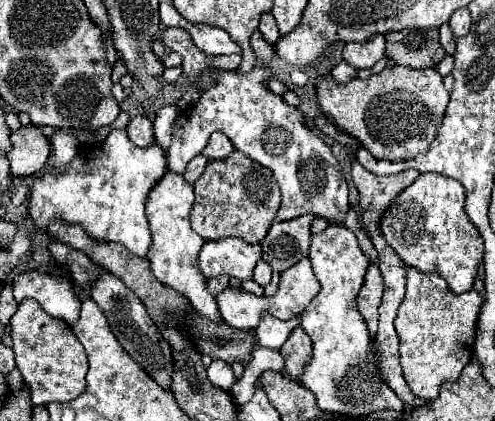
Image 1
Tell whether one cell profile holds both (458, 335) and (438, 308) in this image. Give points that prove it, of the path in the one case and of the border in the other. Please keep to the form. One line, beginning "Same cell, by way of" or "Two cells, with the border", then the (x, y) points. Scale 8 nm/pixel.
Same cell, by way of (445, 324)

